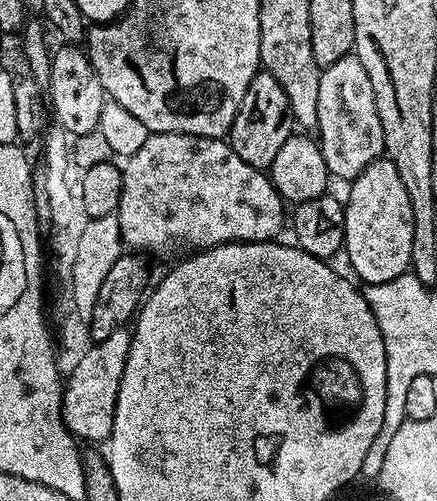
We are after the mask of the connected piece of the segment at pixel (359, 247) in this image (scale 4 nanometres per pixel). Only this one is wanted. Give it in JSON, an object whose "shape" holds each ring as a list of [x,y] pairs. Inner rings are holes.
{"shape":[[[387,157],[372,161],[349,184],[350,196],[345,196],[346,241],[344,255],[350,258],[350,267],[363,279],[363,284],[383,283],[407,274],[411,270],[413,215],[412,204],[404,184],[396,171],[396,165]]]}

